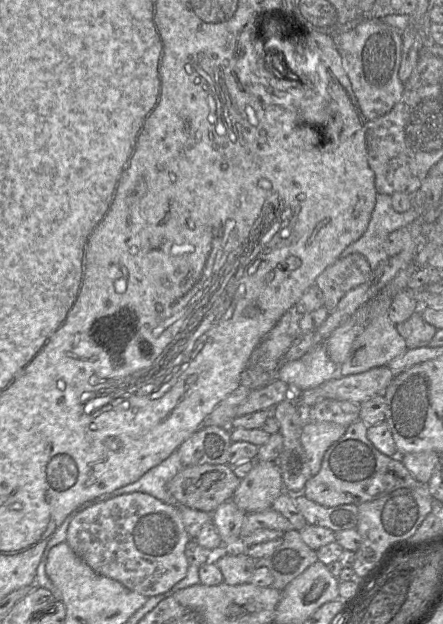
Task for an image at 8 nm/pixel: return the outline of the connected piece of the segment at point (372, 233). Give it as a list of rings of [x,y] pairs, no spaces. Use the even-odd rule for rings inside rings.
[[[377,194],[366,231],[342,252],[341,257],[361,254],[367,259],[372,271],[388,259],[385,241],[389,234],[397,229],[408,227],[418,219],[418,213],[413,208],[403,213],[396,212],[392,207],[391,197],[392,195]]]

